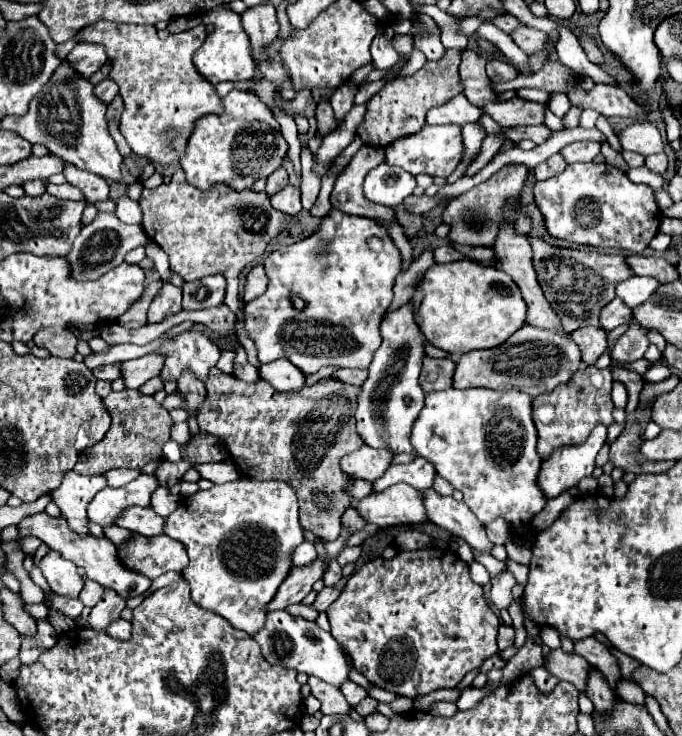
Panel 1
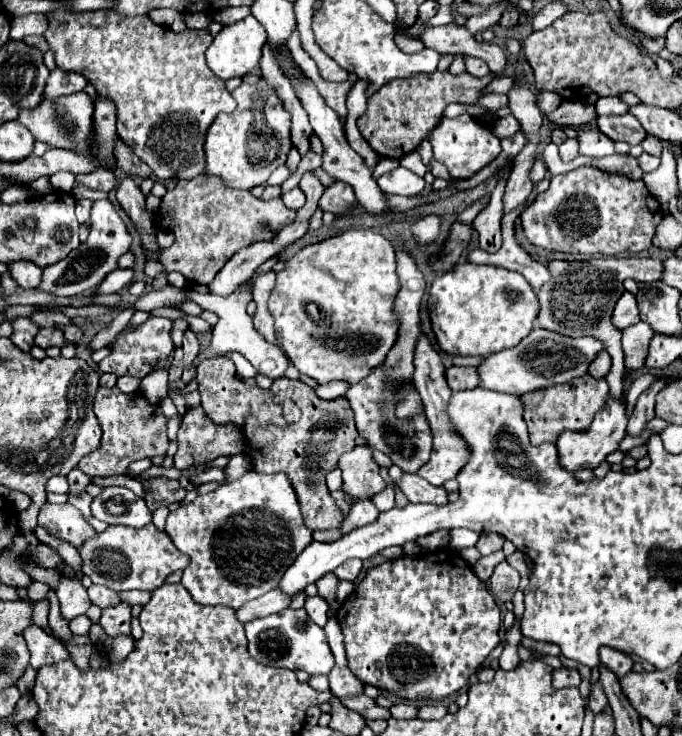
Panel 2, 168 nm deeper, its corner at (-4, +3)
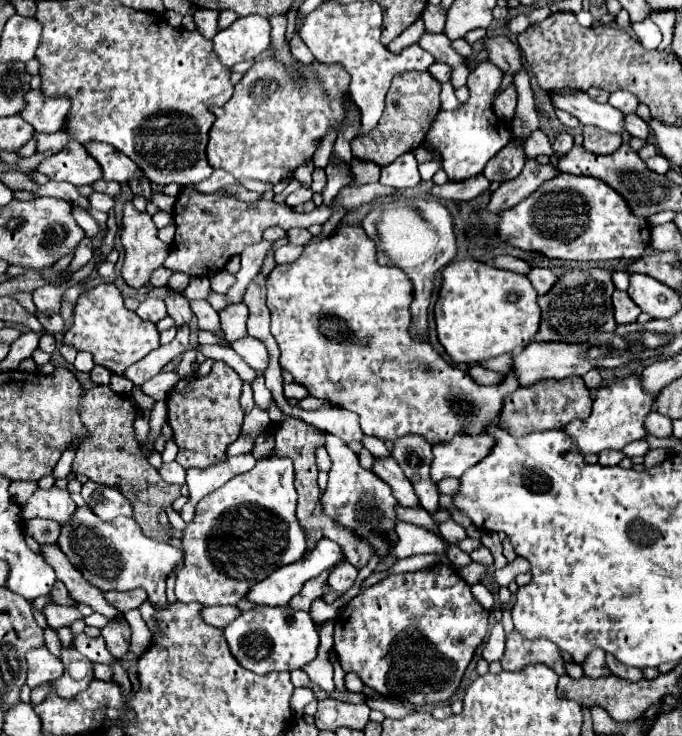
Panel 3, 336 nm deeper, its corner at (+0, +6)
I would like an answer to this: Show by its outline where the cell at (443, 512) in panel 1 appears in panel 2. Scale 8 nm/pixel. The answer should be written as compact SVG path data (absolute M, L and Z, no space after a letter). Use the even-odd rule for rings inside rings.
M404 474L398 482L400 490L406 494L410 502L430 502L430 504L448 504L448 492L444 486L432 486L424 478L416 474Z

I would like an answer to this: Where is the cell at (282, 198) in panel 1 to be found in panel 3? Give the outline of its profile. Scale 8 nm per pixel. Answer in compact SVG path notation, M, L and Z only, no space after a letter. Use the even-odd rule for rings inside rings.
M298 189L298 191L294 191L294 193L290 193L286 197L286 205L294 207L294 205L302 205L302 203L306 203L310 199L312 199L312 191L310 189Z

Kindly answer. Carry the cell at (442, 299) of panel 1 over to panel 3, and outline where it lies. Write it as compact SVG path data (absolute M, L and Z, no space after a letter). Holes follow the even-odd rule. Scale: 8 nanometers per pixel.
M474 259L452 261L446 265L434 315L438 339L446 353L452 361L468 365L524 349L534 339L540 325L538 293L530 279Z

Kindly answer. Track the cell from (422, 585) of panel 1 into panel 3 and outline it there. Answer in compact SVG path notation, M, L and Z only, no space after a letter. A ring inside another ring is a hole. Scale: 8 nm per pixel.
M438 563L416 573L390 575L382 583L358 593L336 617L334 651L346 673L356 673L364 685L384 697L408 701L412 705L440 703L448 701L456 693L476 647L484 641L488 631L488 617L490 613L472 597L470 585L452 567Z

